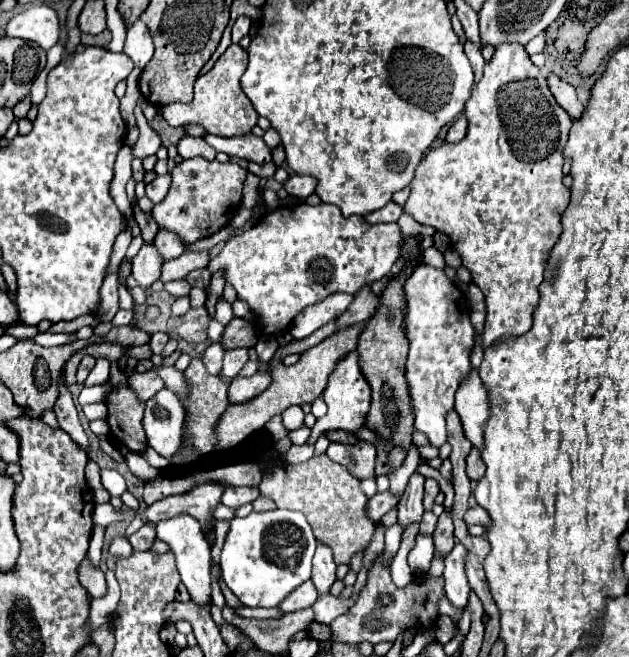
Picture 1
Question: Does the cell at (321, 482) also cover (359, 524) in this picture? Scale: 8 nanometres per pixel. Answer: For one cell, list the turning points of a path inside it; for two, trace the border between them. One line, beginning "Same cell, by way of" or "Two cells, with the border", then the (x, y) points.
Same cell, by way of (339, 504)

